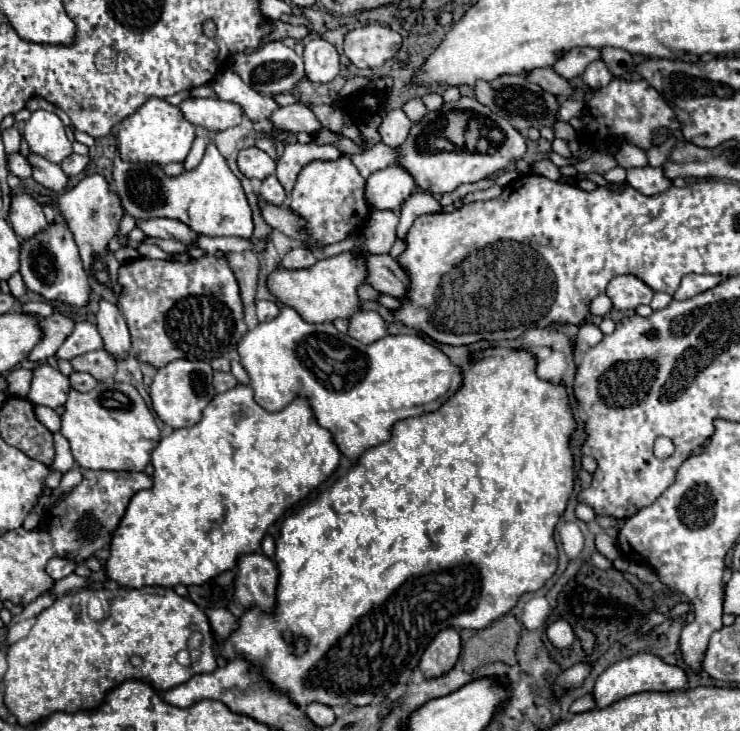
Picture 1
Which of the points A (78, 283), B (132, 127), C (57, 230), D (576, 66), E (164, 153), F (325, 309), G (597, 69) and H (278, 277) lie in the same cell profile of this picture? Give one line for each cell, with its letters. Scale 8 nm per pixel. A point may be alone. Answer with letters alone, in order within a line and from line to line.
A C
B E
D
F H
G

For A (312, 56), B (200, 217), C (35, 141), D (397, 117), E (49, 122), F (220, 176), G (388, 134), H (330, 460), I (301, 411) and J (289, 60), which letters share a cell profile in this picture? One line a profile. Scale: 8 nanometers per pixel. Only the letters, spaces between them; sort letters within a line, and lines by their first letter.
A
B F
C E
D G
H I
J

